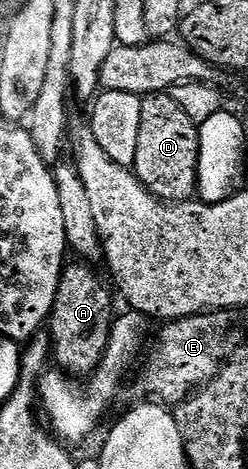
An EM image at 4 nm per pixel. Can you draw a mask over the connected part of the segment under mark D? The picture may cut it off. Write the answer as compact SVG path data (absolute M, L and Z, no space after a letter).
M169 93L152 94L142 98L140 140L136 140L135 176L149 194L163 202L184 202L195 197L198 188L199 127L172 100Z

